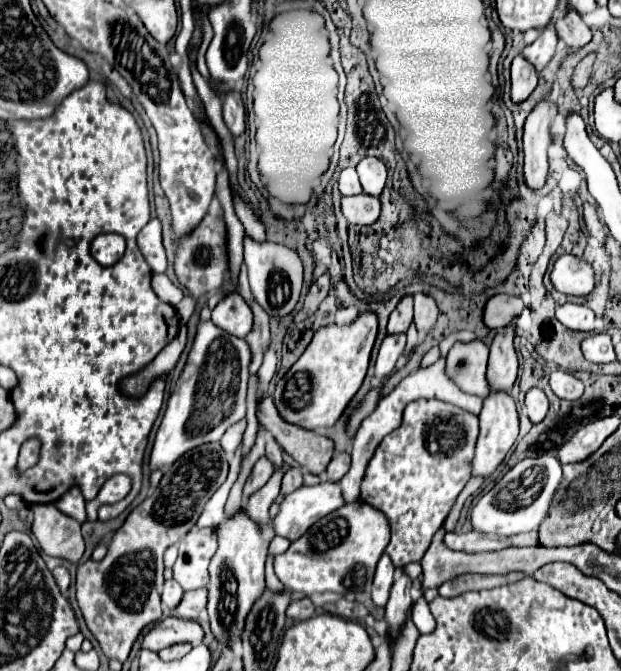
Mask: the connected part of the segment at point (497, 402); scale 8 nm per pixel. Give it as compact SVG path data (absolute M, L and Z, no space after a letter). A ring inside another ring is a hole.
M489 393L483 409L479 413L479 439L477 439L477 447L475 447L475 457L473 457L473 477L483 477L487 479L505 459L507 451L513 447L517 433L519 433L519 417L517 417L517 409L515 409L515 401L511 399L509 393Z

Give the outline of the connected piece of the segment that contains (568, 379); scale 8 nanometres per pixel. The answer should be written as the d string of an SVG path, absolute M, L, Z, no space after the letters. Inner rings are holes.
M559 369L551 373L551 389L559 399L565 401L575 401L583 395L583 383L575 375Z

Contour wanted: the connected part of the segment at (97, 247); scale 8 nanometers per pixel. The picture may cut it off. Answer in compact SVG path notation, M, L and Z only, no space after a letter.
M116 233L101 234L91 243L91 255L105 267L116 263L124 254L125 249L125 238Z

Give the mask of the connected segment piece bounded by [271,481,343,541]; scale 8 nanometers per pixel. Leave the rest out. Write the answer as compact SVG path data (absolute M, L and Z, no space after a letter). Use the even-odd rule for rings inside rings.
M319 483L315 487L301 487L287 495L279 513L271 519L275 535L281 535L289 541L299 539L313 523L317 523L327 513L343 505L339 483Z

